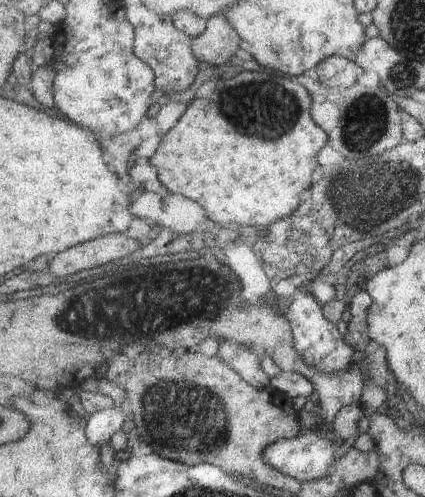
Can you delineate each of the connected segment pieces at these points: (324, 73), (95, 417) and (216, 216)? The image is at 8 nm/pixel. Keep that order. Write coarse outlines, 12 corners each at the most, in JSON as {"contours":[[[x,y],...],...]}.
{"contours":[[[343,56],[316,71],[323,86],[347,88],[366,70]],[[126,403],[90,415],[93,446],[109,444],[129,418]],[[240,72],[149,162],[219,226],[289,218],[331,142],[306,87]]]}

